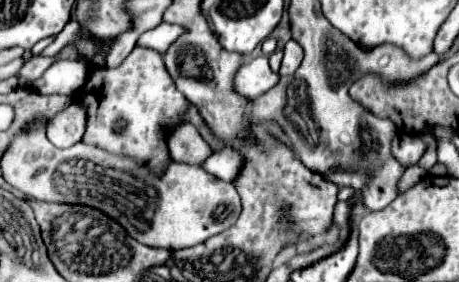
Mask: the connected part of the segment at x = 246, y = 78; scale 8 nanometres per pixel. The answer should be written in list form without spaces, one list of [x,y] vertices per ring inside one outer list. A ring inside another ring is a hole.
[[[262,55],[262,57],[250,59],[244,65],[240,65],[240,69],[234,75],[232,89],[242,97],[252,99],[252,97],[258,97],[258,95],[266,93],[268,89],[272,89],[278,83],[278,79],[280,77],[276,73],[272,73],[272,69],[268,65],[268,57]]]

